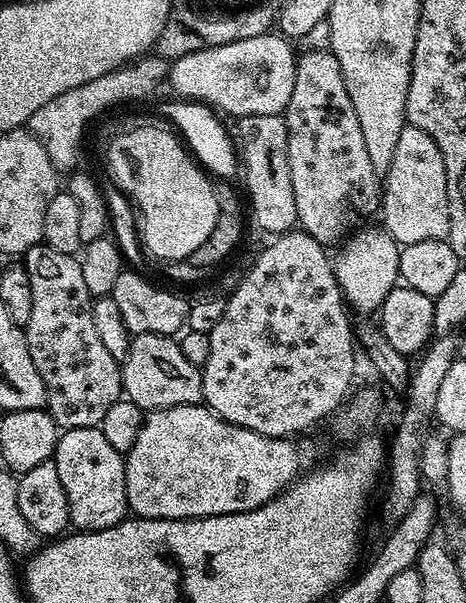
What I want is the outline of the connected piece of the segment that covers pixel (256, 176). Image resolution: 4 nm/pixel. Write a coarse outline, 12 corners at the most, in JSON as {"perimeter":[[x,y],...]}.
{"perimeter":[[281,114],[247,116],[239,158],[252,221],[269,236],[298,219]]}

